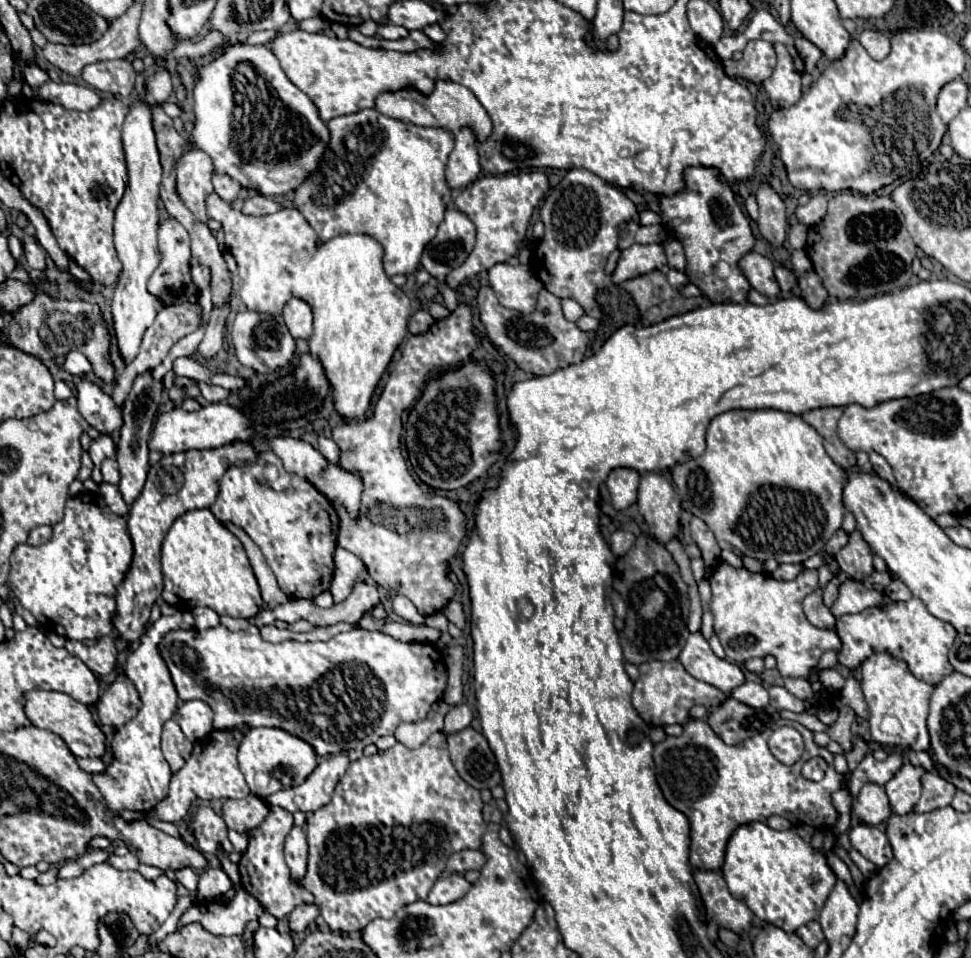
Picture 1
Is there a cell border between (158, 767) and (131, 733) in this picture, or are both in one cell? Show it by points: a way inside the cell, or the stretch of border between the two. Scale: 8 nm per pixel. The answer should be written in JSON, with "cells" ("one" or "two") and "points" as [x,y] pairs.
{"cells":"one","points":[[144,751]]}

